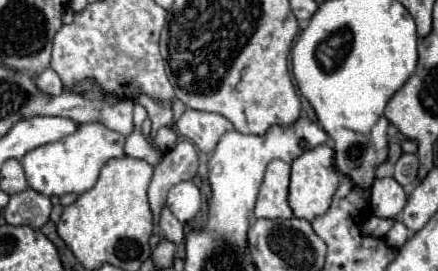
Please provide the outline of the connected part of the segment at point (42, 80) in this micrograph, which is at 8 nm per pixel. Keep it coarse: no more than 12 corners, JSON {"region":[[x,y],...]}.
{"region":[[47,67],[37,77],[43,93],[59,95],[63,83],[59,75]]}

